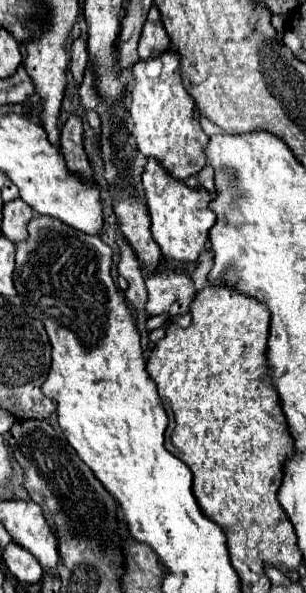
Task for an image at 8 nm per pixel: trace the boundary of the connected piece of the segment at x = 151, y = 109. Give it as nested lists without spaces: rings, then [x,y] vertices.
[[[167,51],[165,55],[137,61],[133,65],[135,83],[131,89],[129,115],[133,121],[131,135],[135,137],[139,153],[157,159],[171,177],[185,181],[187,177],[199,173],[207,163],[203,147],[209,137],[199,125],[199,107],[195,99],[183,87],[179,59],[177,51]]]

